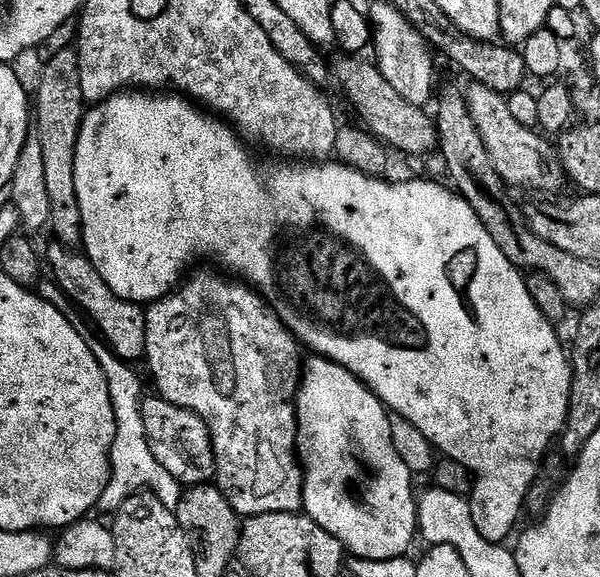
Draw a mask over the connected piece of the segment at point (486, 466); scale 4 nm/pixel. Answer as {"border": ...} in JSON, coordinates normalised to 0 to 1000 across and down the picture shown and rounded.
{"border":[[[200,161],[185,166],[182,172],[173,172],[170,179],[157,180],[140,198],[138,215],[128,237],[125,305],[128,307],[128,348],[135,355],[135,383],[138,385],[138,418],[135,428],[158,463],[158,471],[172,482],[175,494],[182,494],[182,501],[188,501],[188,508],[195,515],[202,515],[217,525],[250,529],[260,525],[273,511],[285,510],[293,492],[313,475],[312,461],[323,449],[360,449],[362,454],[380,463],[387,470],[380,470],[387,478],[402,480],[403,489],[417,494],[437,511],[438,518],[445,523],[445,530],[478,565],[478,575],[483,581],[490,581],[510,607],[513,601],[518,612],[523,612],[530,620],[555,626],[572,636],[583,650],[592,650],[607,669],[617,674],[637,695],[640,705],[688,735],[717,764],[720,775],[725,776],[733,790],[748,794],[758,802],[767,802],[775,811],[780,823],[787,828],[782,870],[785,887],[788,889],[788,910],[795,910],[795,924],[808,938],[837,943],[840,939],[838,932],[857,917],[858,905],[865,899],[865,891],[868,894],[873,891],[882,841],[888,841],[898,811],[907,808],[908,797],[920,780],[918,766],[923,761],[927,766],[933,759],[938,738],[945,735],[945,714],[952,711],[952,645],[955,641],[955,629],[948,620],[947,603],[945,608],[938,603],[938,594],[932,589],[930,577],[925,575],[923,567],[927,565],[920,560],[920,555],[910,553],[902,539],[895,536],[888,515],[882,515],[882,501],[878,499],[873,471],[867,470],[863,463],[855,461],[842,445],[842,438],[835,438],[835,432],[828,432],[828,425],[822,418],[822,411],[815,411],[815,397],[808,397],[802,376],[795,376],[795,369],[785,360],[782,348],[750,322],[745,322],[747,326],[737,324],[735,319],[717,317],[712,310],[685,310],[680,317],[643,317],[647,314],[643,308],[625,308],[610,303],[563,279],[538,279],[530,286],[513,286],[505,279],[478,279],[473,281],[478,282],[473,289],[455,291],[452,305],[445,310],[445,317],[437,317],[432,312],[430,300],[425,298],[423,286],[418,284],[418,269],[412,260],[415,260],[413,250],[370,205],[333,189],[320,173],[300,168],[292,161]]]}

